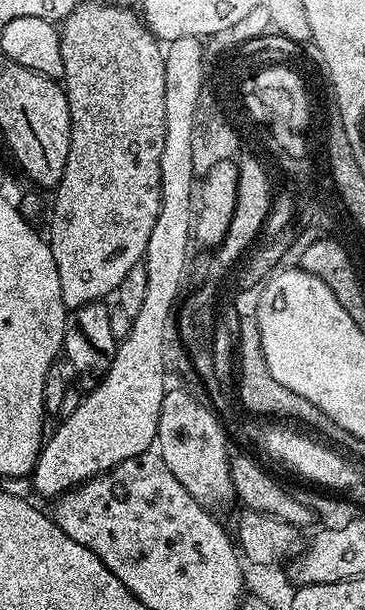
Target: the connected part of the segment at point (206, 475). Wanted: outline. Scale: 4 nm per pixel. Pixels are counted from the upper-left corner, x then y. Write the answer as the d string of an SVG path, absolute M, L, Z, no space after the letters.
M167 388L164 403L160 403L156 452L164 459L168 471L176 475L180 487L184 487L196 503L214 511L217 505L235 504L236 501L230 470L232 453L226 450L228 434L219 414L202 401L197 401L186 389Z

